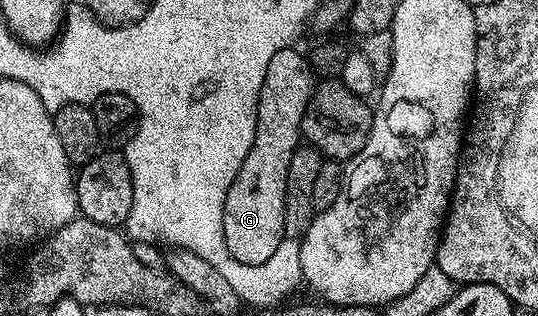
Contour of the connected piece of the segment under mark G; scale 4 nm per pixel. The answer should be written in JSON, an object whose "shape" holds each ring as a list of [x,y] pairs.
{"shape":[[[298,48],[281,50],[276,52],[276,56],[272,56],[272,61],[268,64],[268,72],[264,76],[264,84],[260,88],[256,140],[252,144],[240,172],[236,172],[236,180],[232,180],[232,188],[228,188],[228,196],[224,204],[224,240],[228,244],[228,252],[232,252],[232,256],[236,256],[236,260],[240,260],[244,264],[267,265],[284,245],[288,164],[292,160],[294,151],[300,145],[302,117],[308,108],[310,95],[314,93],[315,85],[316,75],[310,69],[307,55],[301,54]]]}

